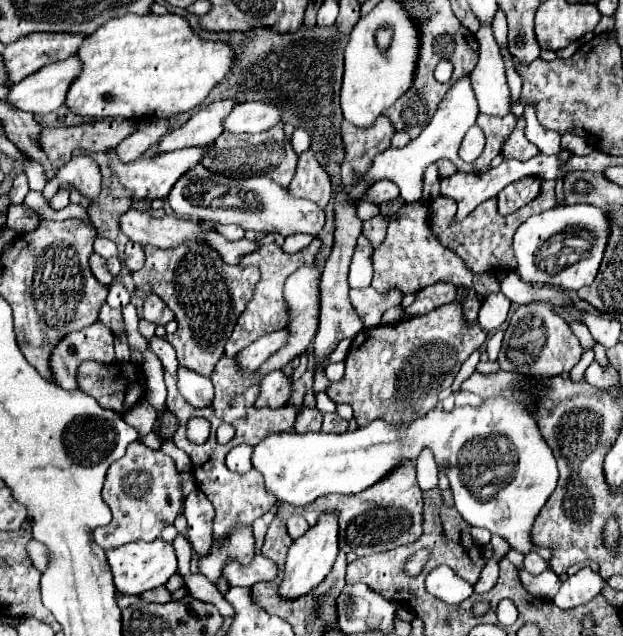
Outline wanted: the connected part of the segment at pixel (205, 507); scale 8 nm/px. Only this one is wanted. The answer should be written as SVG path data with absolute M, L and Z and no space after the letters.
M194 489L184 501L184 517L188 521L188 541L192 543L198 555L212 543L212 521L214 521L214 507L206 499L200 489Z

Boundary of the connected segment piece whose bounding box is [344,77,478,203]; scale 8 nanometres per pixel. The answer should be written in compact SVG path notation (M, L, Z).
M464 77L460 81L456 81L450 91L446 93L446 97L440 101L432 121L426 125L426 129L414 137L408 145L396 149L396 147L388 147L386 151L378 153L374 157L374 163L372 167L352 185L346 185L344 187L344 193L346 193L346 199L348 203L356 203L360 201L368 187L372 187L376 181L382 181L382 179L388 179L392 183L396 183L400 187L400 197L406 201L406 203L414 203L414 201L422 201L422 179L424 179L424 171L428 165L436 163L438 159L450 159L456 163L456 168L460 172L473 173L475 166L472 164L462 163L458 159L458 147L466 135L466 131L476 123L476 117L478 117L478 107L476 107L476 97L472 95L472 85L470 85L470 77Z

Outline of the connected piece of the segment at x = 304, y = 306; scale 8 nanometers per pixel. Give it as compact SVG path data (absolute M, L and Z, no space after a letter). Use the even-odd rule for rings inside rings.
M310 263L310 265L304 265L300 267L296 273L292 273L288 279L286 279L286 287L284 287L284 299L286 299L286 307L288 307L288 341L280 347L280 351L276 351L272 357L268 357L256 377L258 379L264 379L268 373L276 371L276 369L282 369L288 361L292 361L294 357L302 355L308 345L312 343L316 331L318 331L318 317L320 317L320 277L322 277L322 269L318 263Z

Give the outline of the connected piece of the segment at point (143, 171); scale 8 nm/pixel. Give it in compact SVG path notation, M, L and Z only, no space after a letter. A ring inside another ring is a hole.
M198 145L198 147L184 147L180 151L172 151L168 155L150 155L150 157L140 157L132 163L122 163L118 161L118 155L114 151L108 151L110 157L110 167L114 169L114 173L118 175L120 183L130 191L130 195L134 199L144 199L148 205L154 199L162 199L170 193L170 189L174 187L174 183L186 175L188 171L192 171L196 165L202 163L206 151L210 145Z

